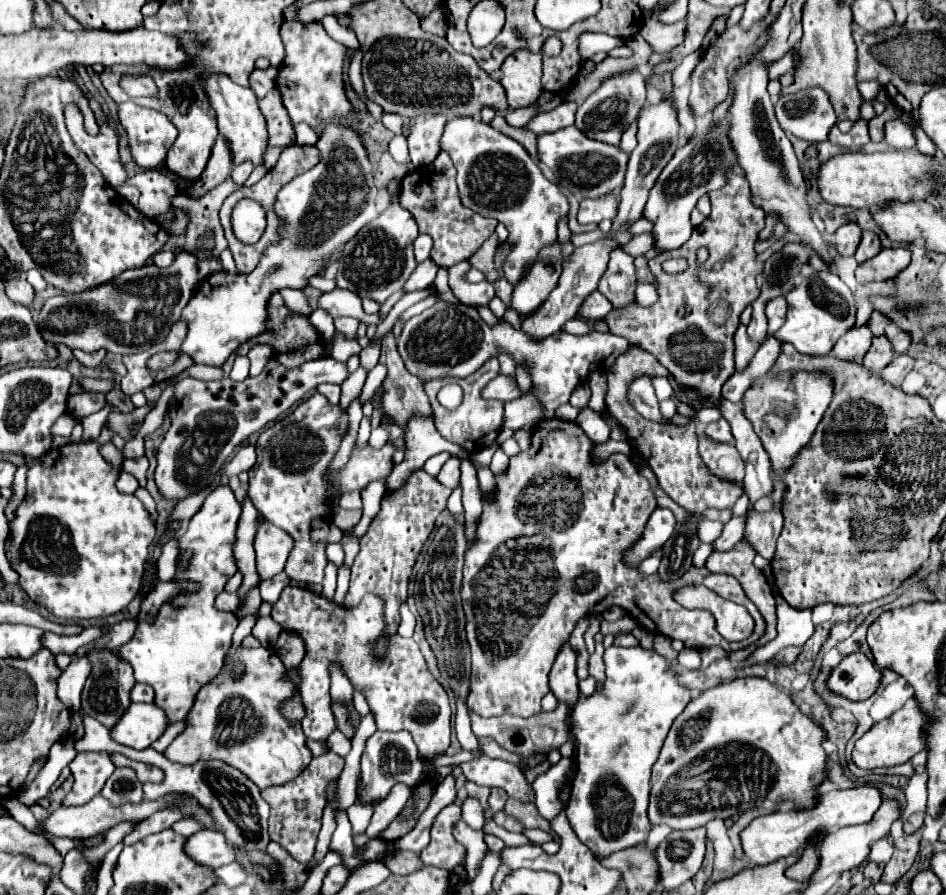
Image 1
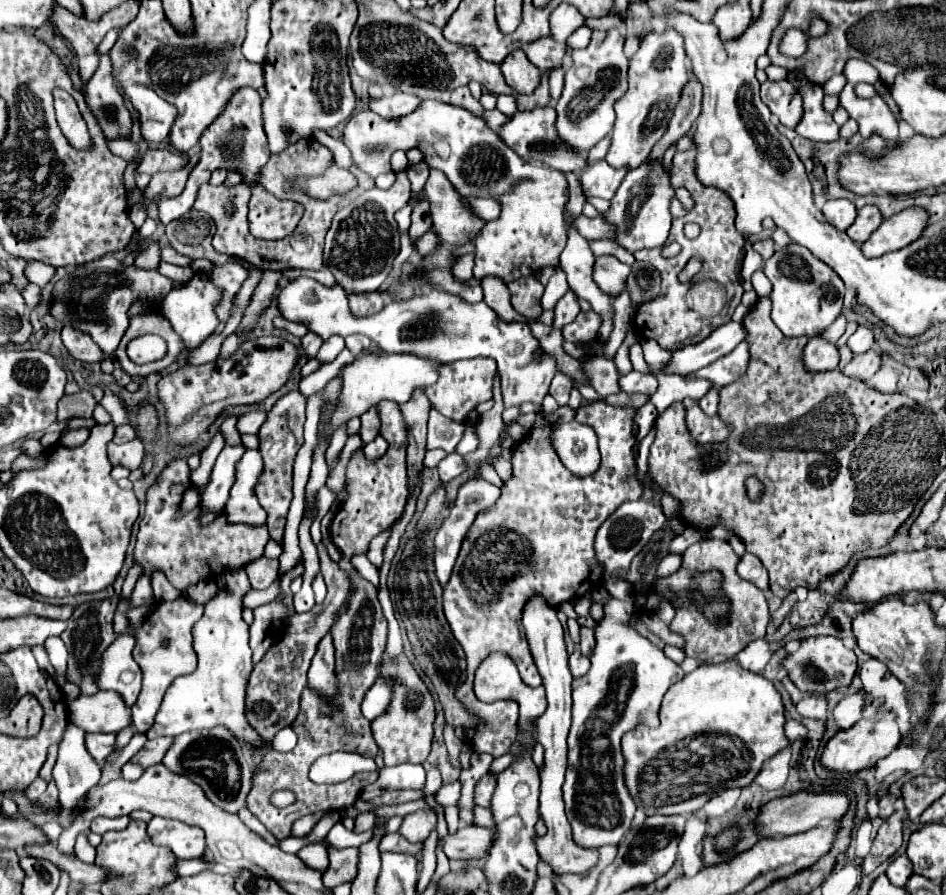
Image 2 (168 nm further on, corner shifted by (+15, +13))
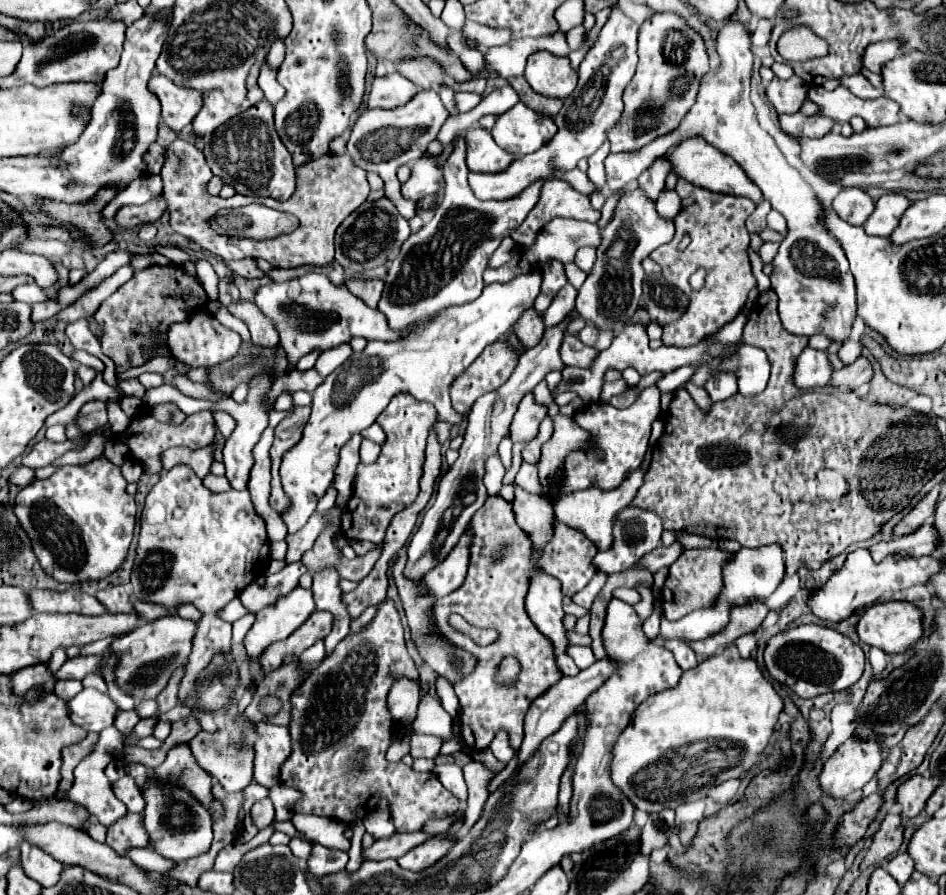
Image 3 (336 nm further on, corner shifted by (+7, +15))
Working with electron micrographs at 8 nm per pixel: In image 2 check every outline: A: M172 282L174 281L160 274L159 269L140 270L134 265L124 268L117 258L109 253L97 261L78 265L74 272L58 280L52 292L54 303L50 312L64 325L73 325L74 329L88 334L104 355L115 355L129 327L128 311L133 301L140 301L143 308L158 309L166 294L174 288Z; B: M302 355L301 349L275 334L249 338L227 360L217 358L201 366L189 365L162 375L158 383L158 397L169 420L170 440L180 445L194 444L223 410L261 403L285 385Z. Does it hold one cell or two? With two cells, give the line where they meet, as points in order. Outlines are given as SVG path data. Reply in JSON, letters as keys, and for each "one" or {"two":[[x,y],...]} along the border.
{"A":"one","B":"one"}

